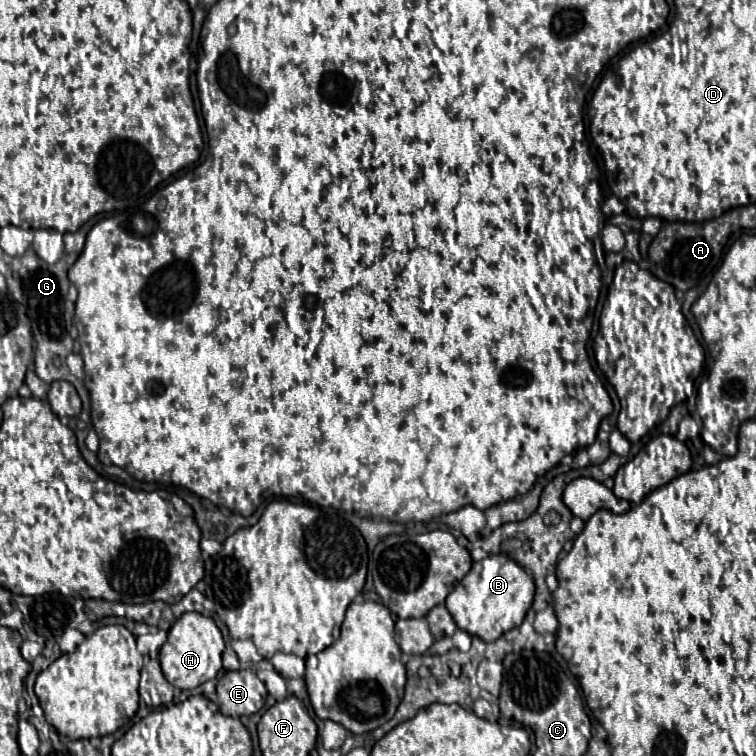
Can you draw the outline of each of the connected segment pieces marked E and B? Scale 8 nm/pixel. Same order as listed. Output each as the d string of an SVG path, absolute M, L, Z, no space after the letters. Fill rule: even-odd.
M252 669L226 671L218 680L218 706L228 716L250 716L262 710L268 690Z
M490 554L472 564L472 570L448 594L446 608L458 628L482 638L484 642L492 642L514 626L520 626L532 602L534 580L524 572L524 568L520 568L520 564L516 564L516 560L512 560L510 556Z

